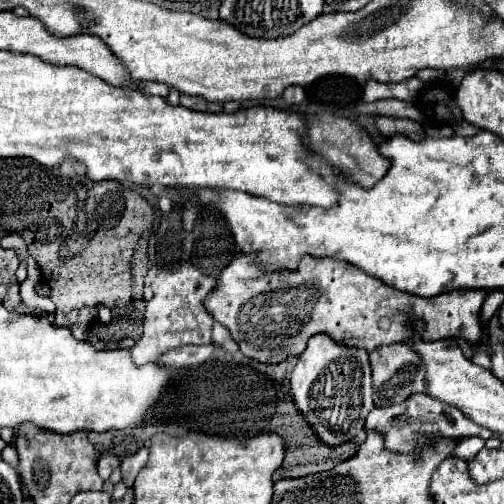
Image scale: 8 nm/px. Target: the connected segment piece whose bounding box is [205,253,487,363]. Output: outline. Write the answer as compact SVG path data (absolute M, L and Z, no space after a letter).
M241 253L223 269L215 291L207 295L205 307L217 323L231 331L243 355L261 363L281 363L291 355L299 357L307 341L317 333L365 351L391 343L409 343L415 321L423 323L421 335L425 341L461 337L477 343L483 337L479 313L485 297L485 289L455 289L425 299L389 287L347 261L321 257L303 257L297 271L263 273Z

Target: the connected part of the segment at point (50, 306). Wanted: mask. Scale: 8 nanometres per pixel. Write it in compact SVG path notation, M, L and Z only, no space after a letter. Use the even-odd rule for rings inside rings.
M33 257L27 261L27 279L21 283L21 300L27 307L33 310L33 313L51 313L55 311L54 303L45 297L39 296L35 291L35 283L39 281L39 267Z

